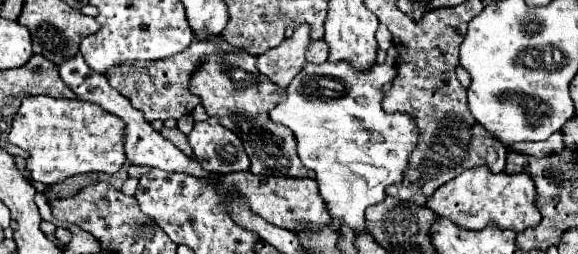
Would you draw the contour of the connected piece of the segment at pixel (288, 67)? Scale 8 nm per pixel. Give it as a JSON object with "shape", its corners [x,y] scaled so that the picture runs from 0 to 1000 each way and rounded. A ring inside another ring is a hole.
{"shape":[[[517,94],[503,150],[493,150],[483,181],[445,220],[445,268],[448,283],[462,291],[469,323],[486,346],[497,346],[531,252],[528,205],[538,173],[538,110],[531,110],[531,94]]]}

